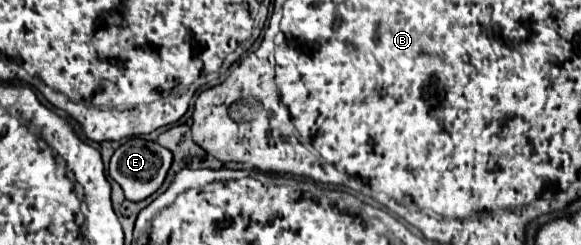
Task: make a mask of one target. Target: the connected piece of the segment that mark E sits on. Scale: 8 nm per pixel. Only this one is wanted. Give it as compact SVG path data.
M130 138L124 142L110 160L110 176L122 186L124 196L132 202L146 200L152 196L164 182L172 164L172 152L162 148L158 142L150 142L146 138Z

